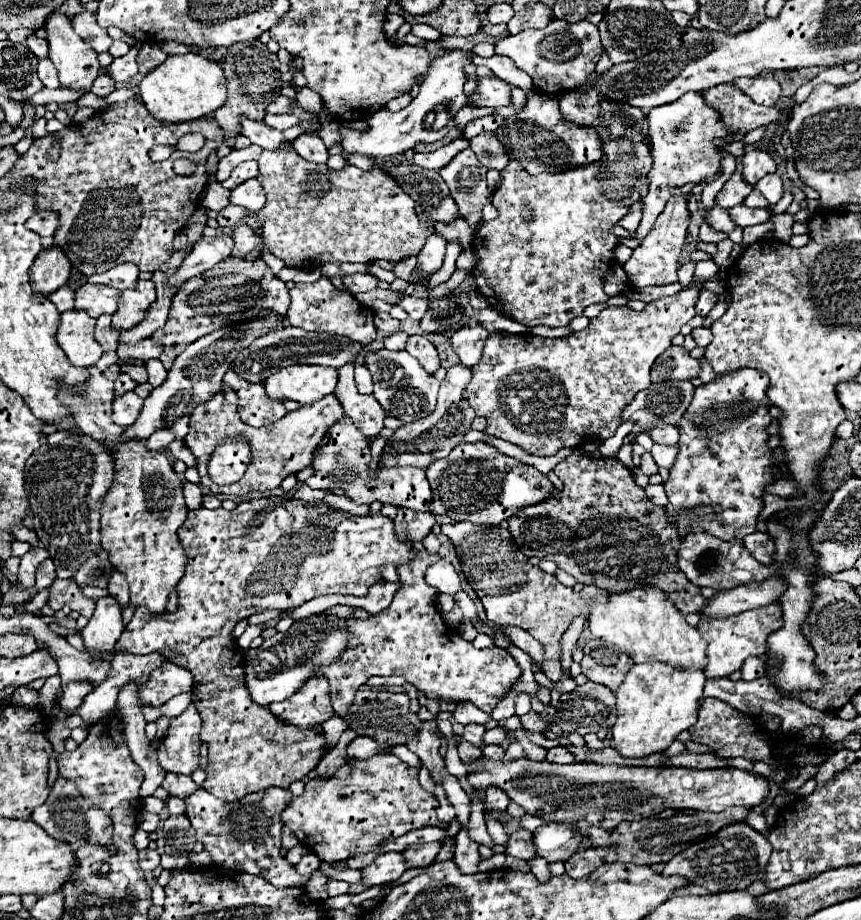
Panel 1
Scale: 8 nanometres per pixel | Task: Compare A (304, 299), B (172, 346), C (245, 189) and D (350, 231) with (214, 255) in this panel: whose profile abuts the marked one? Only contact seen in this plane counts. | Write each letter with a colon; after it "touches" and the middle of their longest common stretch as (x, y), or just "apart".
A: apart
B: touches (202, 274)
C: apart
D: touches (232, 245)

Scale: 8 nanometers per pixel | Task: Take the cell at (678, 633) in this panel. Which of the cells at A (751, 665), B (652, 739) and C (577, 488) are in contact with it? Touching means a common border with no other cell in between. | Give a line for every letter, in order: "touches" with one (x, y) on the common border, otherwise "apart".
A: apart
B: touches (670, 665)
C: touches (657, 589)

